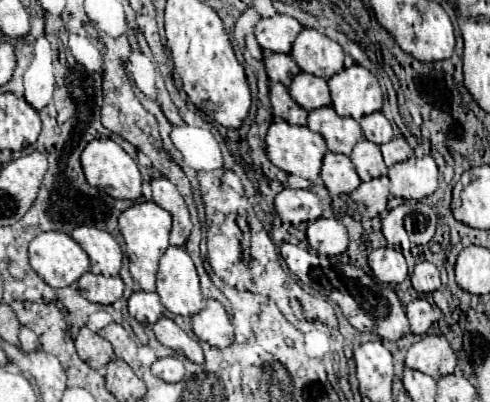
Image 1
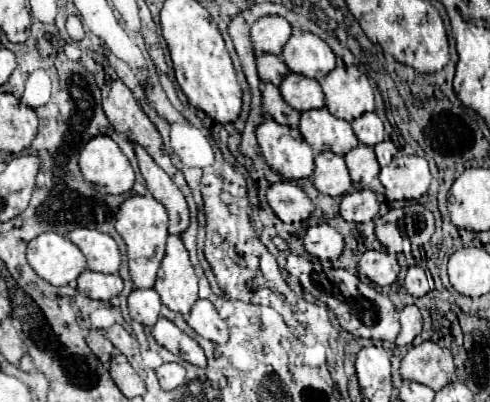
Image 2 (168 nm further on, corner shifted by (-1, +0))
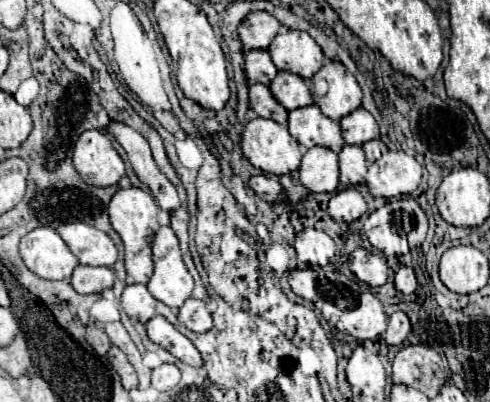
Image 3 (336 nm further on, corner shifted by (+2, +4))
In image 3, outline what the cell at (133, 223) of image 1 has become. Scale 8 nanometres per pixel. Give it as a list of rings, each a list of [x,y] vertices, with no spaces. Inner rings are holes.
[[[140,187],[120,189],[112,197],[112,201],[108,203],[108,215],[110,215],[112,229],[120,235],[120,239],[124,243],[126,273],[136,283],[142,283],[142,285],[148,283],[148,279],[152,277],[152,271],[154,271],[154,263],[152,263],[152,239],[154,239],[156,231],[160,229],[156,213],[158,213],[158,207],[156,207],[154,197],[150,193],[146,193],[146,191],[142,191]]]

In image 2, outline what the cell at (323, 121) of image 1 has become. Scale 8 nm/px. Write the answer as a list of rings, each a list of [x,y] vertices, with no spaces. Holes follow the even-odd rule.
[[[325,107],[303,111],[299,131],[315,151],[345,155],[359,145],[359,139],[351,131],[351,125],[343,119],[333,117]]]

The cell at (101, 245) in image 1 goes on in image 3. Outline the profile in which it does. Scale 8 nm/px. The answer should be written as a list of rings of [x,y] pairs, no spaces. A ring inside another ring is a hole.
[[[78,221],[72,225],[60,225],[58,233],[82,265],[112,267],[116,263],[118,249],[104,231]]]

